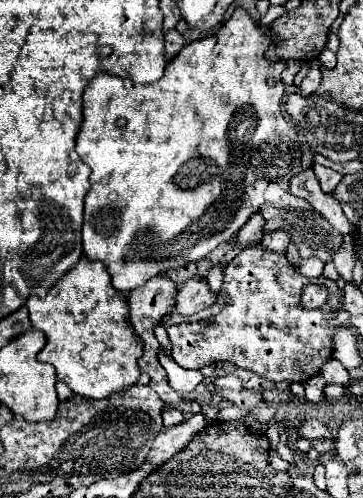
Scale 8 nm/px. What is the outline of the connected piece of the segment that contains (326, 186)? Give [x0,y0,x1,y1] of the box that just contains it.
[313,165,343,193]

